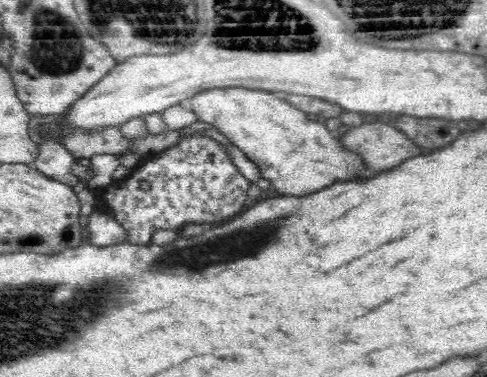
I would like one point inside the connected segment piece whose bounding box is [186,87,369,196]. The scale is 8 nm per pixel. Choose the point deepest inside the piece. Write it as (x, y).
(298, 156)

